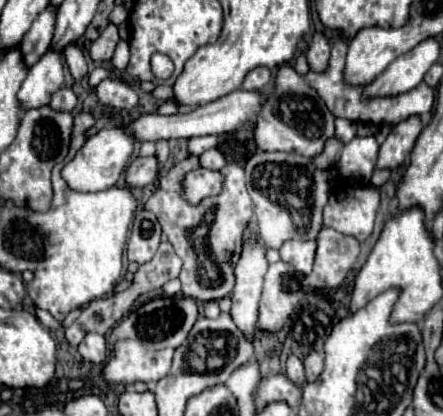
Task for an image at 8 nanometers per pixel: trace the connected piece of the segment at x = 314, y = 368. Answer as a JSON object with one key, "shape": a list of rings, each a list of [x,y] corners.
{"shape":[[[311,351],[311,353],[305,357],[303,365],[305,365],[307,381],[315,381],[315,379],[321,375],[321,371],[323,371],[325,355],[323,355],[323,353],[319,353],[319,351]]]}

